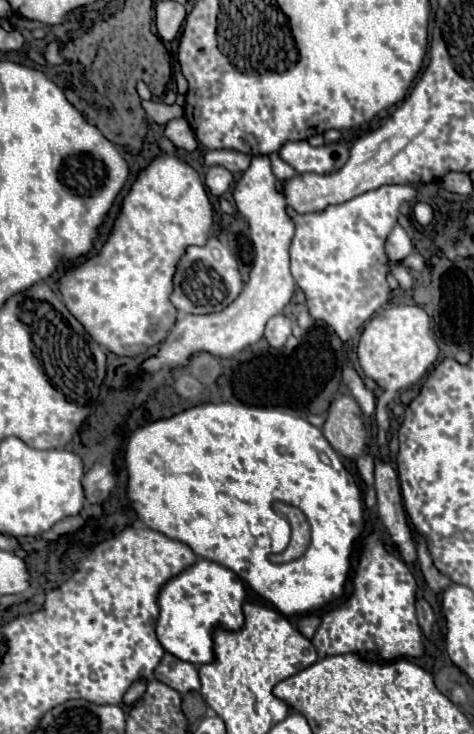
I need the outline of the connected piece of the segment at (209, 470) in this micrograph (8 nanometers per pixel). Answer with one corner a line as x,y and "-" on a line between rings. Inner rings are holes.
229,402
199,404
131,432
125,448
125,468
127,498
147,528
187,544
197,556
225,564
281,614
315,612
343,594
355,540
363,530
361,496
323,432
305,418
277,408
235,406
-
275,500
297,506
307,516
313,534
305,556
287,564
269,562
269,554
283,552
289,542
289,524
273,512

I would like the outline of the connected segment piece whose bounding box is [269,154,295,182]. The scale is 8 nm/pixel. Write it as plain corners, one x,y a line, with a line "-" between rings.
271,154
269,158
271,158
271,166
273,166
273,172
275,172
275,176
277,176
279,182
283,182
287,178
293,178
293,172
295,170
287,162
283,162
277,154

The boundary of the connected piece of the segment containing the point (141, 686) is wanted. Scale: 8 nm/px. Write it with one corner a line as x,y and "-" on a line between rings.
135,682
135,684
125,692
125,696
123,696
123,704
131,706
131,704
137,702
143,694
145,694
145,682

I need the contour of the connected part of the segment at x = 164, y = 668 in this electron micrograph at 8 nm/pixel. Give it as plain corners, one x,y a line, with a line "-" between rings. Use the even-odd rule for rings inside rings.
165,654
157,666
155,678
161,680
163,684
169,684
175,688
179,694
199,690
199,676
197,676
197,666
185,660
179,660
173,654

